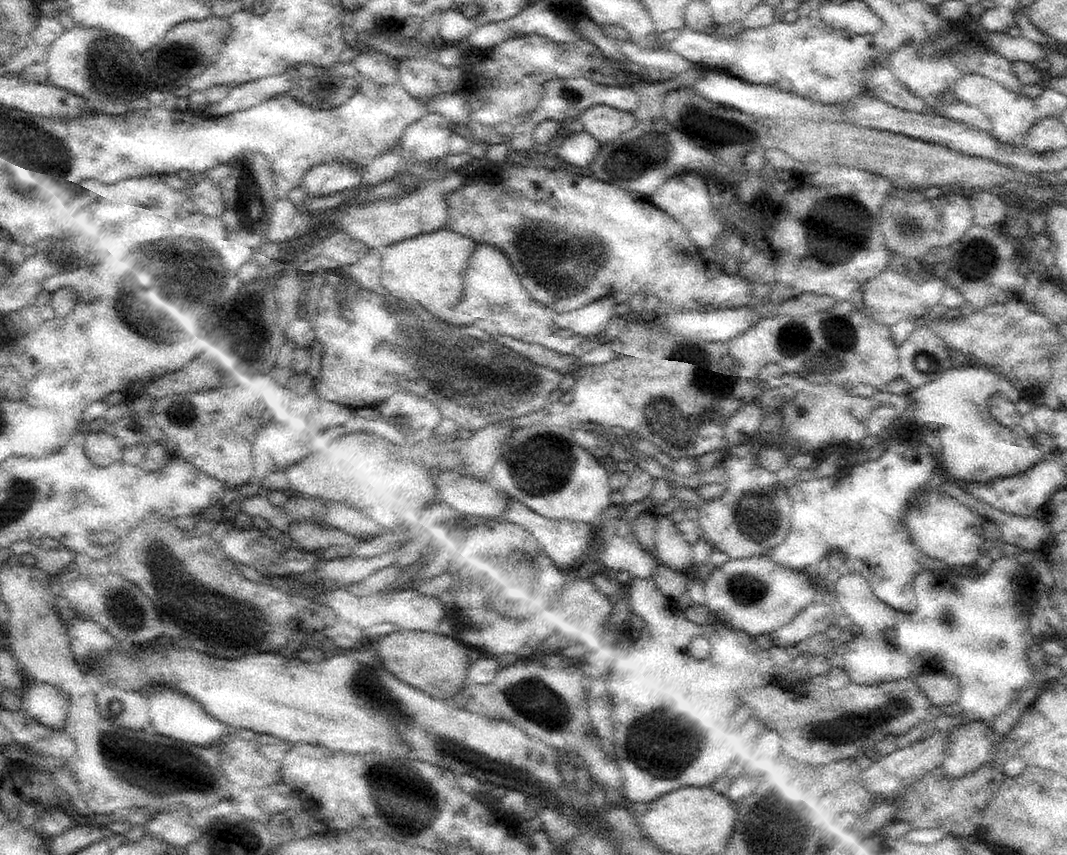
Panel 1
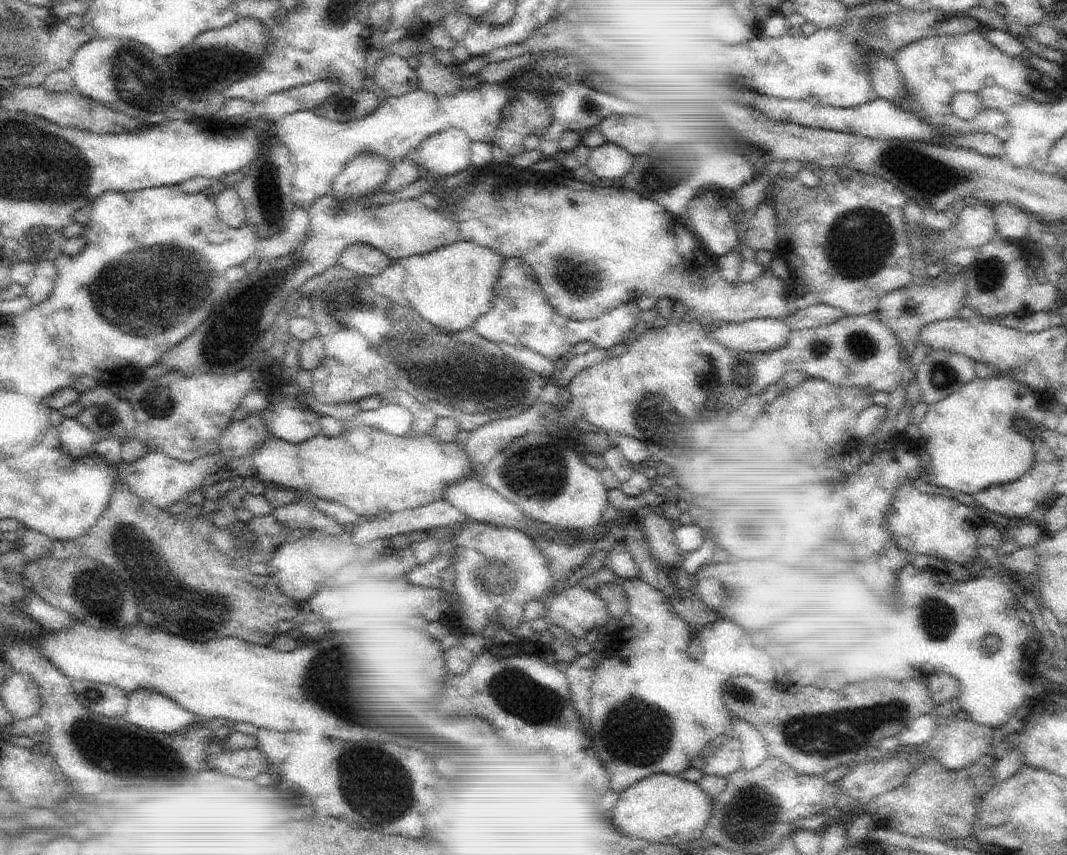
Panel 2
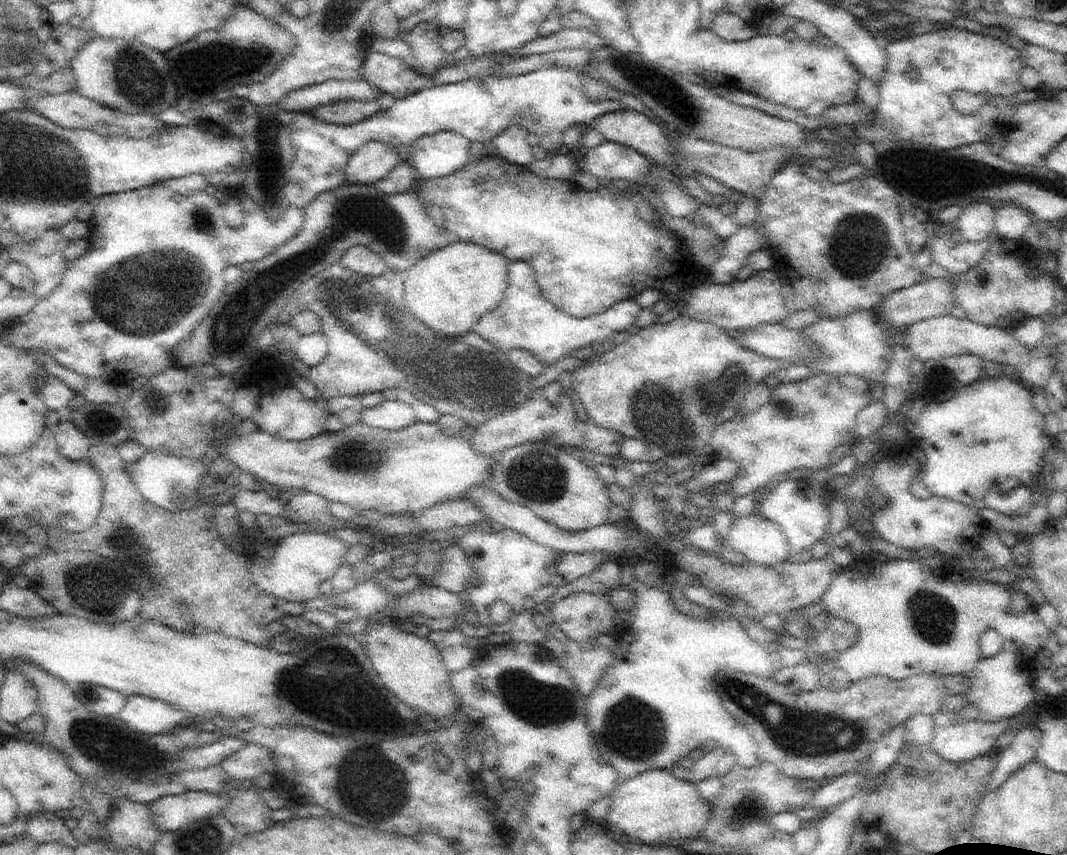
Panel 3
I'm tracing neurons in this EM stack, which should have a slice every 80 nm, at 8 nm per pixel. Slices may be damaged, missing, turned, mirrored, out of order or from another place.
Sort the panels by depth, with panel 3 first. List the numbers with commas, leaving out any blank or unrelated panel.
3, 2, 1

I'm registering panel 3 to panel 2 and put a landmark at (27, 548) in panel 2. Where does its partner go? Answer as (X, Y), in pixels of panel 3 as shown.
(27, 548)

